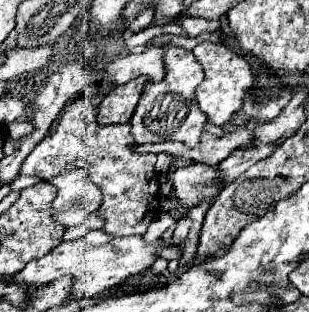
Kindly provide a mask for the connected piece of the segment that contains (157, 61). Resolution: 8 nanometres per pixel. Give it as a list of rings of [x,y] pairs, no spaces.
[[[151,47],[139,55],[125,55],[117,57],[111,63],[103,67],[105,75],[103,79],[111,83],[127,83],[135,77],[147,77],[149,81],[161,81],[165,75],[165,63],[163,63],[163,49]]]

